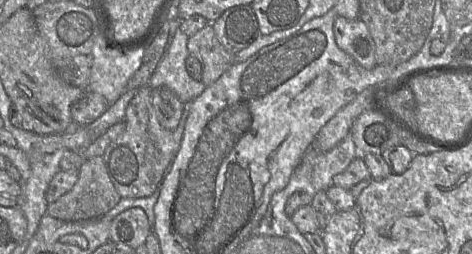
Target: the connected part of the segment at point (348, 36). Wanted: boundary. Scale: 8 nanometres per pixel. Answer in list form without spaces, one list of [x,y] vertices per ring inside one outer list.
[[[339,16],[334,21],[333,30],[340,49],[365,69],[376,66],[375,43],[367,25],[361,19],[350,20]]]

